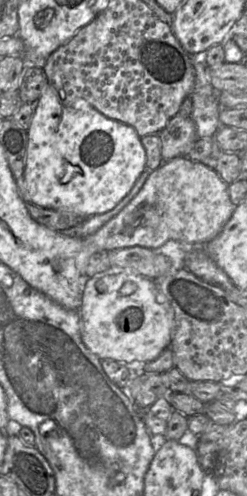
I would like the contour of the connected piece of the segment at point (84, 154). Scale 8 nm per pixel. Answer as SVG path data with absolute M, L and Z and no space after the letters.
M47 84L34 106L32 122L27 130L25 165L25 184L30 202L42 208L69 211L82 218L106 213L117 206L147 169L141 137L132 126L104 116L83 99L63 102L54 88Z

